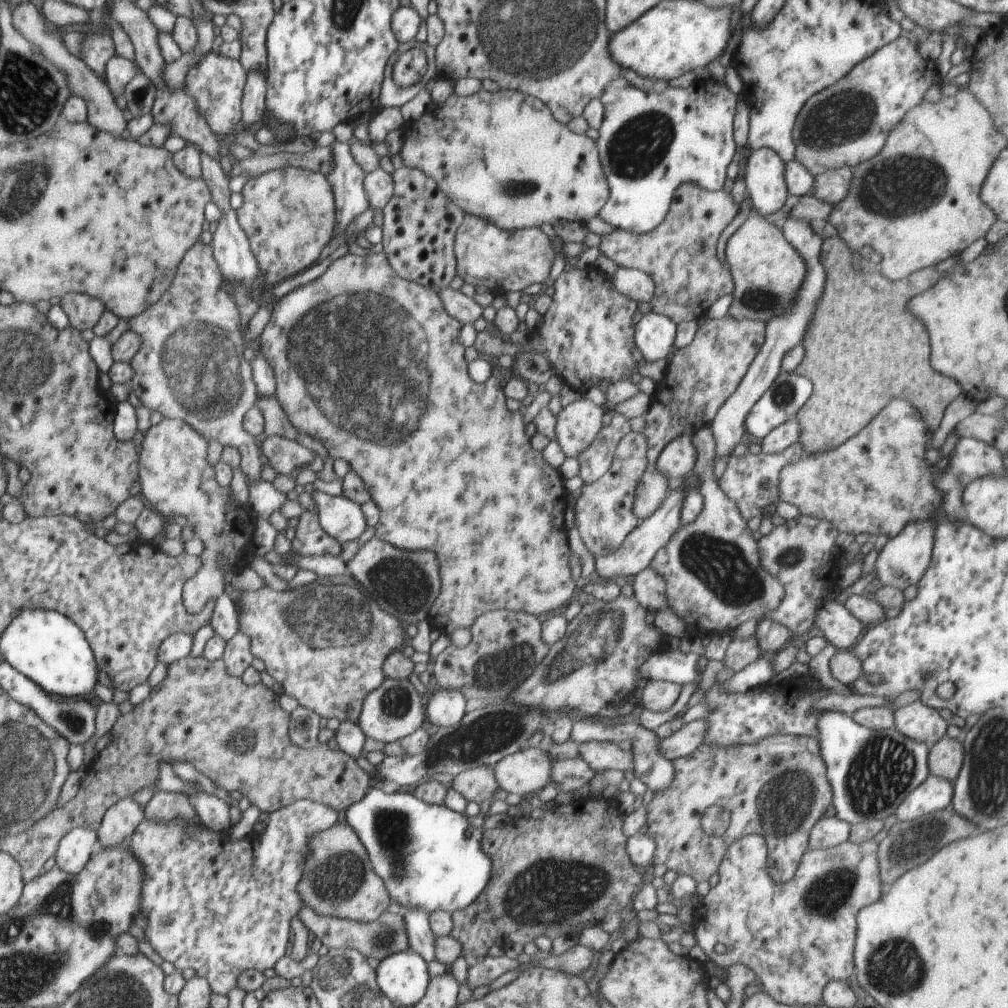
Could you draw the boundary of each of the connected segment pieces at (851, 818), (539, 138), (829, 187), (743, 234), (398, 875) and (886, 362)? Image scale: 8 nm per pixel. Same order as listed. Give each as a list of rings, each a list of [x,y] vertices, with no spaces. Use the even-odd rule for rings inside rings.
[[[823,711],[818,718],[818,738],[822,760],[826,764],[827,779],[833,794],[836,817],[854,826],[860,823],[880,823],[896,812],[896,808],[918,788],[929,775],[929,748],[917,740],[904,736],[898,729],[872,730],[856,723],[851,714]]]
[[[480,89],[476,94],[470,96],[458,96],[454,94],[444,100],[442,104],[434,104],[428,106],[424,116],[420,120],[404,121],[400,134],[402,137],[402,148],[399,152],[404,166],[410,168],[418,168],[422,170],[426,176],[434,180],[438,190],[443,192],[444,196],[458,204],[462,208],[465,216],[476,216],[476,218],[484,218],[486,222],[502,228],[502,230],[526,230],[526,228],[543,228],[551,230],[551,226],[558,220],[566,220],[566,222],[582,222],[587,225],[590,220],[597,216],[600,209],[607,203],[609,199],[609,184],[602,168],[600,153],[596,141],[590,139],[587,135],[579,135],[571,132],[566,124],[557,121],[551,110],[546,108],[546,104],[542,104],[534,96],[526,96],[524,92],[514,92],[513,89],[501,89],[496,92],[489,92]]]
[[[842,167],[823,175],[816,175],[808,193],[812,198],[824,199],[824,202],[834,206],[848,194],[852,178],[854,174],[852,174],[851,167]]]
[[[758,212],[750,214],[730,236],[725,256],[733,284],[733,301],[728,312],[730,316],[766,323],[774,316],[784,314],[794,304],[806,276],[806,264],[794,246],[786,240],[783,230]]]
[[[381,786],[369,789],[362,800],[354,802],[345,812],[345,821],[357,832],[364,848],[367,848],[370,862],[382,878],[390,898],[400,904],[403,910],[422,908],[427,913],[442,910],[452,914],[468,908],[489,883],[492,860],[482,851],[481,838],[484,830],[472,826],[465,814],[453,811],[446,805],[428,804],[416,798],[414,793],[396,791],[388,794],[381,790]]]
[[[832,234],[832,238],[826,240],[824,246],[821,246],[821,263],[824,264],[825,270],[828,270],[828,280],[825,280],[822,298],[818,300],[818,308],[814,312],[814,318],[810,320],[806,338],[802,342],[805,355],[795,368],[796,374],[810,378],[814,388],[814,392],[796,416],[801,430],[799,441],[803,452],[818,454],[818,452],[828,452],[838,448],[843,442],[858,434],[882,410],[882,406],[890,398],[892,400],[907,398],[908,402],[920,412],[928,428],[928,434],[933,435],[942,422],[945,410],[960,396],[964,387],[954,378],[934,372],[930,366],[931,346],[928,330],[920,320],[916,320],[916,316],[908,314],[908,300],[916,294],[922,294],[918,292],[920,284],[918,282],[914,284],[912,280],[914,274],[896,282],[886,280],[886,277],[878,272],[878,267],[867,264],[871,273],[862,276],[864,284],[870,282],[872,290],[878,296],[878,298],[872,298],[872,302],[874,300],[882,302],[878,304],[882,310],[888,304],[888,314],[878,314],[878,316],[884,316],[884,318],[878,318],[880,320],[876,322],[878,326],[870,326],[870,322],[866,322],[870,318],[864,318],[862,322],[862,314],[856,314],[856,316],[838,314],[838,304],[836,304],[838,300],[834,292],[840,286],[840,280],[838,280],[840,268],[838,268],[838,258],[832,258],[832,242],[842,242],[842,240]],[[832,282],[834,282],[834,288],[832,288]],[[896,314],[902,314],[900,318],[908,322],[910,342],[904,342],[904,328],[898,324],[892,324],[898,318]],[[816,350],[818,350],[818,362],[816,362]]]

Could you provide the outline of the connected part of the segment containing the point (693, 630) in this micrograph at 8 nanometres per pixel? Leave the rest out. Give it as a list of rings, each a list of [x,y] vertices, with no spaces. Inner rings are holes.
[[[704,426],[692,434],[691,441],[697,452],[697,462],[693,473],[700,478],[699,493],[704,499],[702,512],[694,522],[683,524],[654,556],[649,567],[656,570],[666,580],[666,600],[670,610],[686,622],[686,630],[692,638],[711,635],[731,634],[734,628],[753,618],[776,610],[785,595],[785,588],[774,576],[770,576],[760,564],[759,542],[748,529],[747,521],[740,515],[736,503],[718,486],[714,476],[715,438],[709,426]]]

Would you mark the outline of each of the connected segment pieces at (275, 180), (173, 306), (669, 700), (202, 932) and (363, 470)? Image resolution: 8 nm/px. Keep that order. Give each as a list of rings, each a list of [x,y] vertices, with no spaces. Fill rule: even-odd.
[[[293,167],[275,169],[249,179],[241,193],[244,204],[236,210],[237,218],[248,237],[250,250],[256,257],[261,274],[266,274],[265,284],[267,285],[280,283],[307,270],[318,259],[320,252],[330,242],[330,238],[334,236],[335,198],[328,178],[319,171],[313,172],[306,168]],[[256,246],[262,250],[272,246],[274,258],[280,258],[280,264],[274,264],[274,262],[266,264],[266,254],[260,254],[260,250],[256,254]]]
[[[198,241],[186,252],[178,267],[177,278],[166,294],[152,307],[128,320],[128,329],[142,338],[140,350],[130,362],[133,368],[131,389],[142,406],[160,412],[164,418],[186,421],[201,433],[202,438],[208,438],[217,446],[238,450],[240,470],[250,484],[259,485],[266,482],[266,454],[262,440],[248,434],[244,428],[246,411],[258,404],[258,386],[251,360],[246,360],[246,336],[242,336],[240,324],[238,304],[212,256],[211,245]]]
[[[649,682],[641,689],[640,699],[633,700],[635,707],[637,708],[640,705],[642,710],[666,712],[676,704],[676,700],[678,700],[678,696],[682,692],[681,688],[680,684],[671,682]]]
[[[302,799],[271,812],[269,817],[265,832],[250,832],[240,840],[232,840],[226,831],[214,832],[184,818],[174,818],[168,824],[144,818],[125,846],[144,866],[139,912],[147,919],[147,926],[142,929],[146,942],[178,971],[192,968],[207,980],[213,994],[227,996],[237,987],[238,976],[244,970],[274,969],[274,964],[284,957],[290,942],[290,922],[304,906],[296,886],[310,854],[310,838],[338,822],[338,812],[332,807]]]
[[[383,252],[370,254],[370,256],[347,253],[332,262],[321,277],[296,288],[296,290],[292,290],[292,292],[288,292],[286,296],[282,296],[272,309],[270,322],[266,324],[266,328],[262,331],[262,336],[260,336],[258,342],[264,358],[270,362],[270,366],[274,370],[276,397],[283,406],[290,422],[299,432],[304,432],[319,440],[330,457],[349,462],[351,468],[364,481],[368,492],[371,494],[371,500],[380,509],[379,520],[375,526],[375,537],[402,550],[434,550],[436,552],[436,558],[442,564],[440,566],[442,584],[440,596],[438,596],[436,602],[434,601],[434,606],[430,611],[430,622],[440,626],[442,632],[446,635],[451,635],[458,628],[470,628],[483,612],[493,611],[494,609],[526,612],[526,614],[531,615],[548,613],[569,604],[568,602],[571,602],[576,596],[580,586],[579,583],[572,580],[571,550],[568,546],[567,533],[564,528],[564,513],[568,504],[565,497],[564,480],[558,469],[551,467],[544,460],[542,451],[532,448],[522,414],[519,411],[510,412],[506,408],[506,396],[502,392],[503,387],[500,386],[500,380],[492,375],[484,383],[476,383],[470,378],[468,363],[464,359],[465,347],[458,342],[458,334],[460,334],[462,326],[463,324],[459,320],[446,312],[437,291],[424,288],[420,284],[404,280],[401,276],[398,276],[392,270]],[[396,376],[398,376],[398,382],[391,386],[391,398],[390,394],[388,394],[388,400],[384,398],[384,394],[378,396],[378,388],[386,388],[386,378],[396,378]],[[405,392],[418,392],[418,396],[422,396],[422,398],[418,398],[418,400],[422,400],[422,414],[418,416],[418,420],[414,420],[414,428],[410,428],[410,432],[401,432],[402,424],[407,424],[408,418],[410,418],[406,414],[405,405],[400,404],[400,398],[403,397]],[[446,568],[448,570],[456,568],[454,578],[444,578],[444,574],[448,576]]]

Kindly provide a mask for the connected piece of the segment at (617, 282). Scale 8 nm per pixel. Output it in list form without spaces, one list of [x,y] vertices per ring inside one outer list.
[[[618,267],[612,282],[622,296],[626,296],[634,302],[650,303],[654,296],[653,278],[641,270]]]

